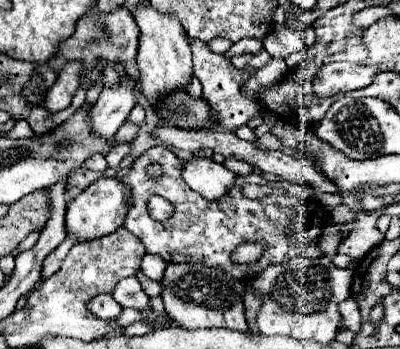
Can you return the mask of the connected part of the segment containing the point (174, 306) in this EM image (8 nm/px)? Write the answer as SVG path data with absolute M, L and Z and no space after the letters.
M169 264L163 276L161 298L165 302L165 312L183 328L231 328L231 330L249 330L243 314L243 292L245 282L235 282L233 276L217 272L215 268L187 266L187 264Z

